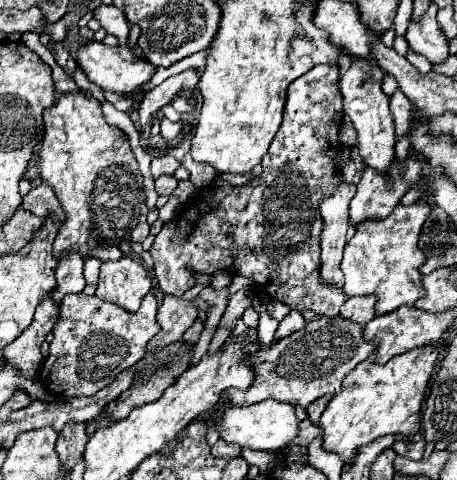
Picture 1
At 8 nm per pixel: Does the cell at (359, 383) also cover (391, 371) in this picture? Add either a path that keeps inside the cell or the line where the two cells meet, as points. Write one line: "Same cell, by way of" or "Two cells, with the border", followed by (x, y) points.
Same cell, by way of (374, 378)

